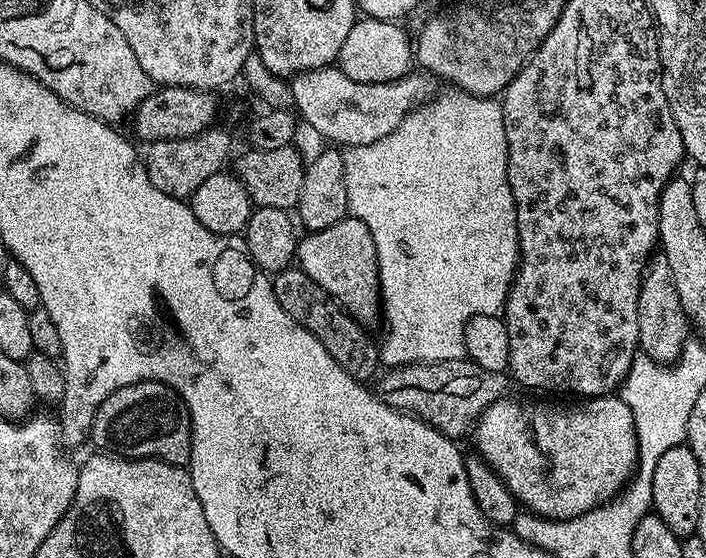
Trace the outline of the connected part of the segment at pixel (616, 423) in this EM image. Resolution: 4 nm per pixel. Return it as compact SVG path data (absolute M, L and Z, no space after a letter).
M619 395L572 402L576 404L527 404L524 400L508 399L495 400L476 421L475 451L500 475L527 511L547 520L569 520L619 496L638 467L634 414Z

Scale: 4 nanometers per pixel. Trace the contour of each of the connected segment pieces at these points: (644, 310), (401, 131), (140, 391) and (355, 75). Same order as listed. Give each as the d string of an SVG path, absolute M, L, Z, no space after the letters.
M662 254L649 259L648 267L640 280L638 294L638 338L639 351L651 360L669 366L680 359L682 350L690 339L690 325L686 310L682 310L682 301L678 298L678 289L674 286L674 277L670 274L670 262Z
M451 90L433 95L431 99L415 108L393 132L378 142L353 144L344 152L346 166L346 198L349 213L355 219L366 222L370 238L374 238L374 250L380 275L380 302L382 320L388 329L380 344L380 359L385 369L401 368L407 364L433 364L447 360L465 359L464 331L475 316L500 316L508 301L512 279L516 277L516 265L520 262L520 239L518 218L514 206L514 194L508 181L508 143L504 125L504 109L496 98L472 96L467 90Z
M143 380L114 390L106 402L96 408L90 440L104 454L112 453L129 460L164 460L168 464L184 466L192 458L192 419L184 399L173 388L157 380Z
M373 16L357 19L350 35L342 42L338 57L338 71L348 80L362 82L365 86L379 86L382 82L405 79L414 68L414 40L408 37L403 23L395 20L379 20Z

